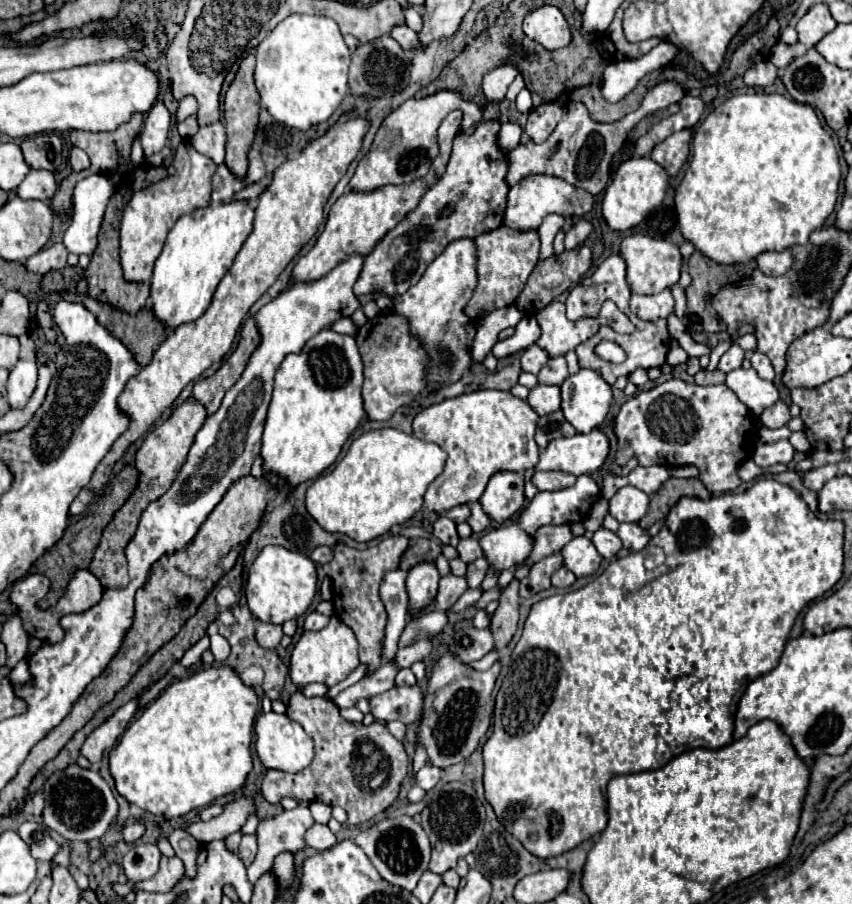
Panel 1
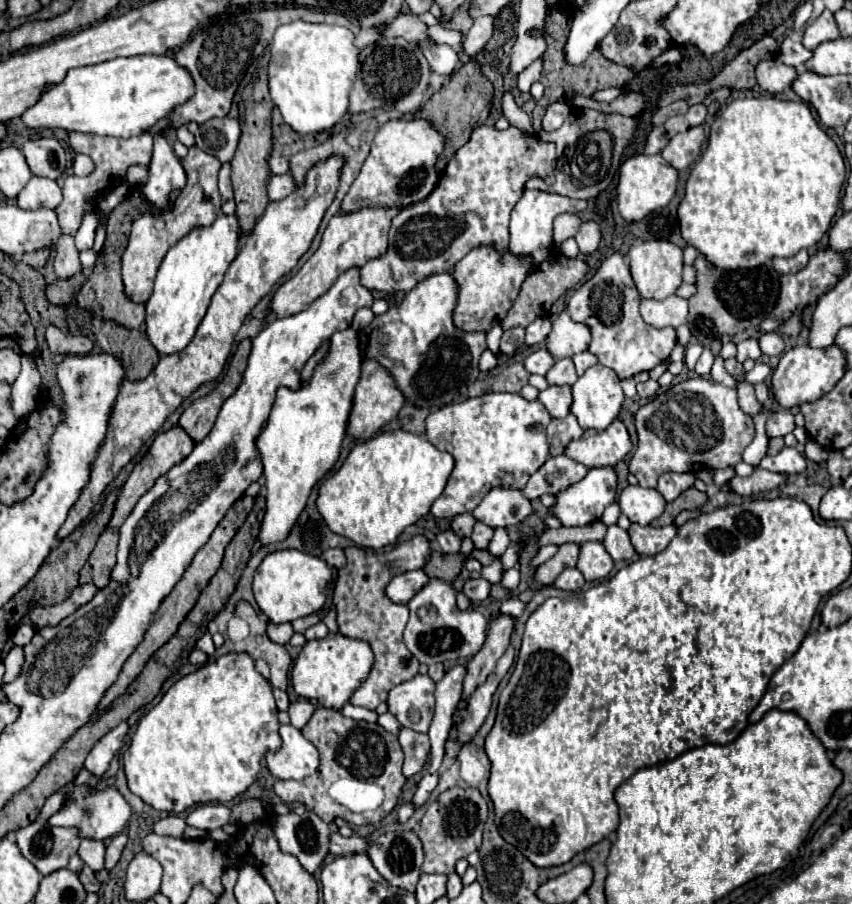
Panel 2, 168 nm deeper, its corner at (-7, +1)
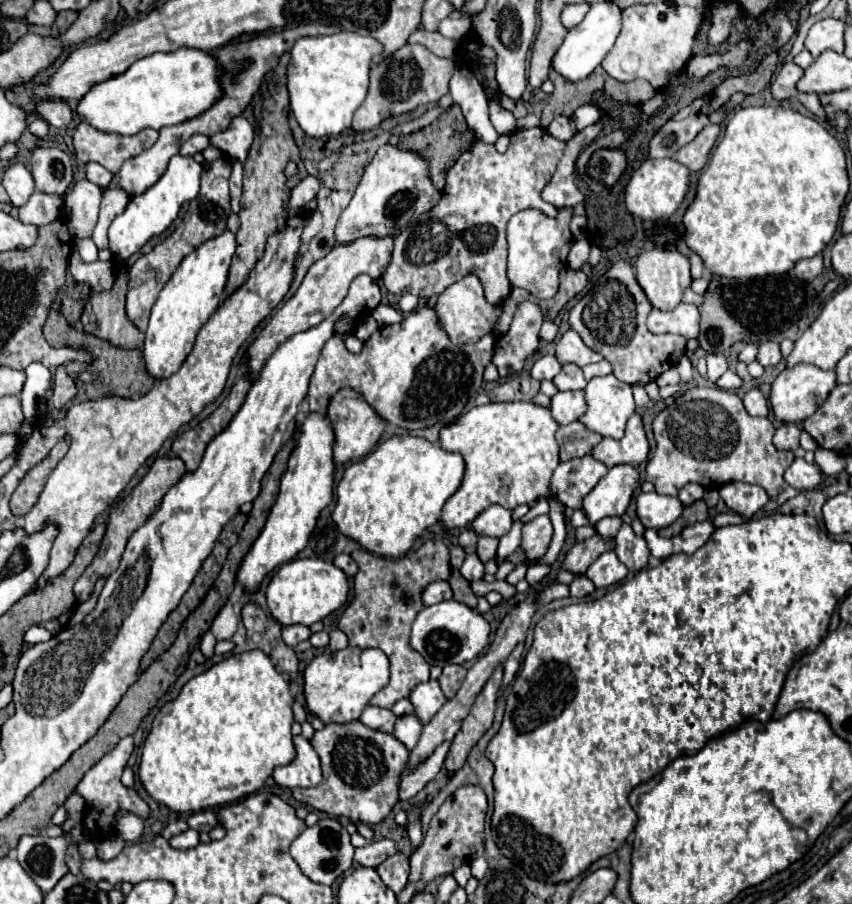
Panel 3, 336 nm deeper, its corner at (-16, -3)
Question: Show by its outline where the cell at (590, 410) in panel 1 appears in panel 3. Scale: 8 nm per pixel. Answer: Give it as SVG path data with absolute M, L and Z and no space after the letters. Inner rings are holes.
M608 374L592 378L584 392L588 408L580 422L600 436L620 440L626 420L634 414L636 408L632 398L632 386L620 382L614 374Z

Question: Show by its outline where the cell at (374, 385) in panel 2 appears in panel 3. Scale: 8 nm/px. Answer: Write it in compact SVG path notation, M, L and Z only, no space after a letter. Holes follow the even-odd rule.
M340 388L336 392L336 396L330 400L328 414L332 418L334 432L336 432L336 444L334 444L336 464L354 462L354 460L366 456L376 446L376 442L380 440L380 436L386 428L386 420L364 400L364 396L360 392L352 390L352 388Z

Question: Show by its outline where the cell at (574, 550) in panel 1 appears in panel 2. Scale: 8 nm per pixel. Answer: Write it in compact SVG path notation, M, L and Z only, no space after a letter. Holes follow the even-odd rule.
M583 542L577 570L585 576L587 582L601 580L613 570L613 560L601 542Z

